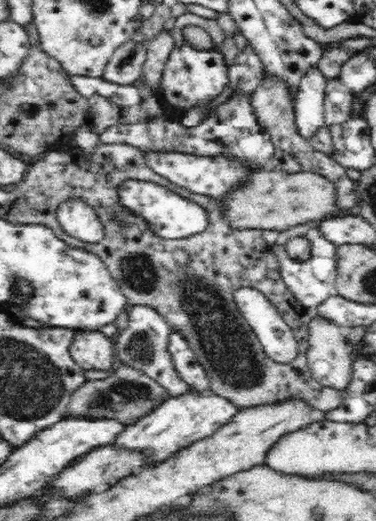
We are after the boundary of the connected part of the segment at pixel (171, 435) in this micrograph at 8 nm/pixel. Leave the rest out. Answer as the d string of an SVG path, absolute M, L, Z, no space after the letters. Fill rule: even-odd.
M191 388L188 392L179 397L167 398L152 413L129 424L113 444L119 448L123 446L123 448L147 450L151 452L155 463L159 463L170 458L177 450L215 433L242 411L233 401L213 391L204 394Z

